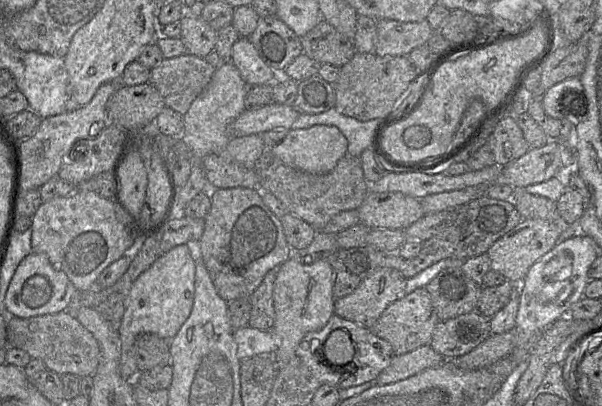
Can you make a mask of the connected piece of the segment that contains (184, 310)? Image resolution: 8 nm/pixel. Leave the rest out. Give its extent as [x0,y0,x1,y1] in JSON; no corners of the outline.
[118,245,195,381]

